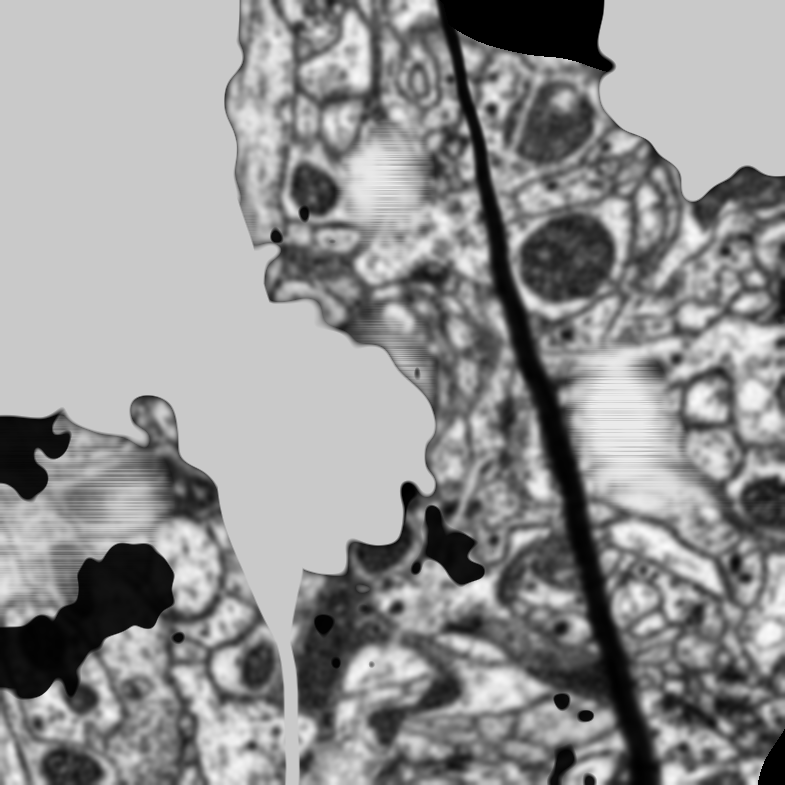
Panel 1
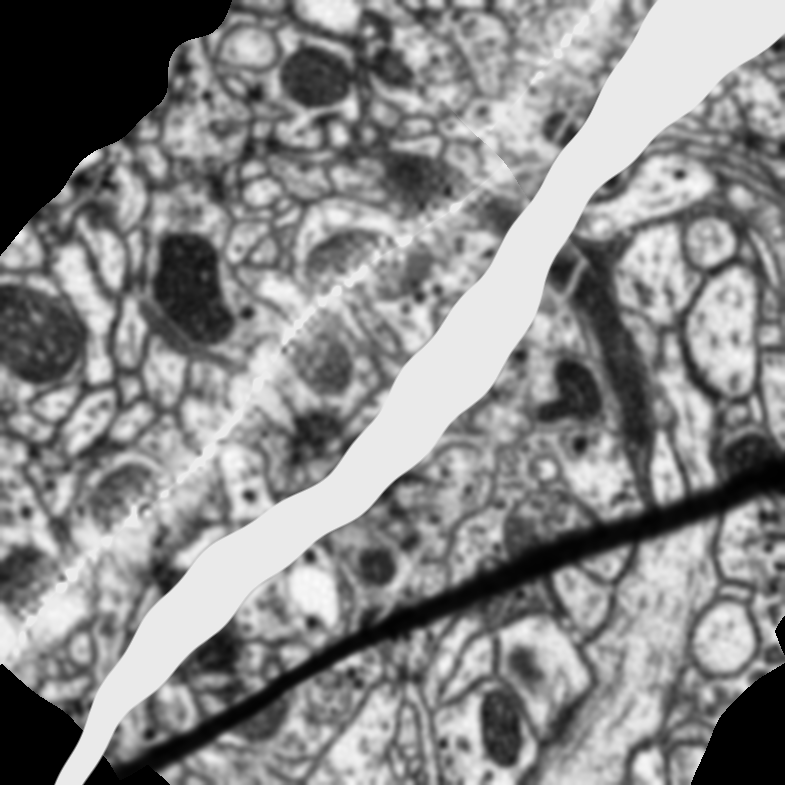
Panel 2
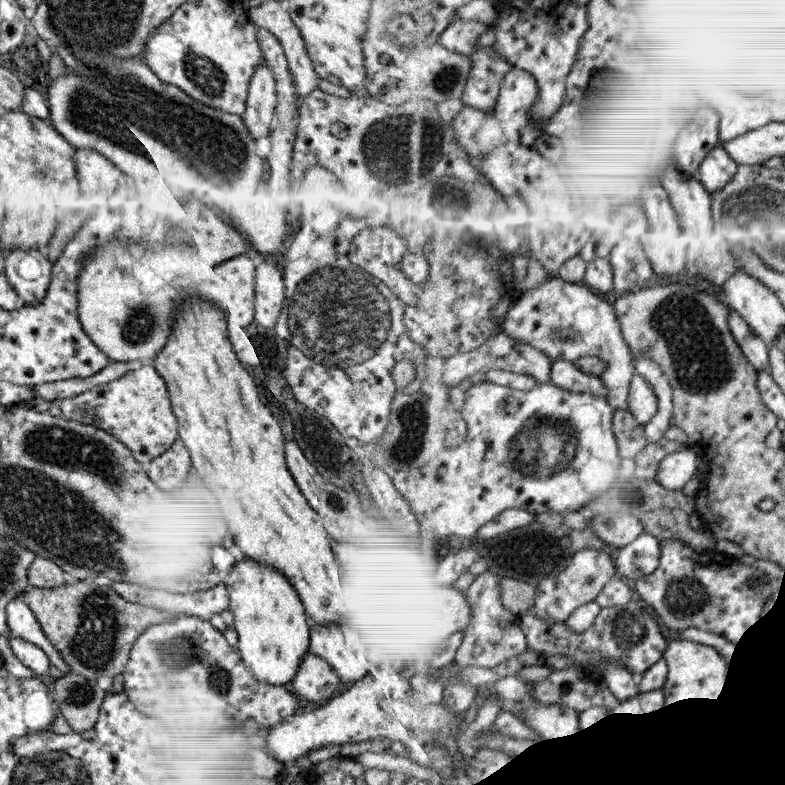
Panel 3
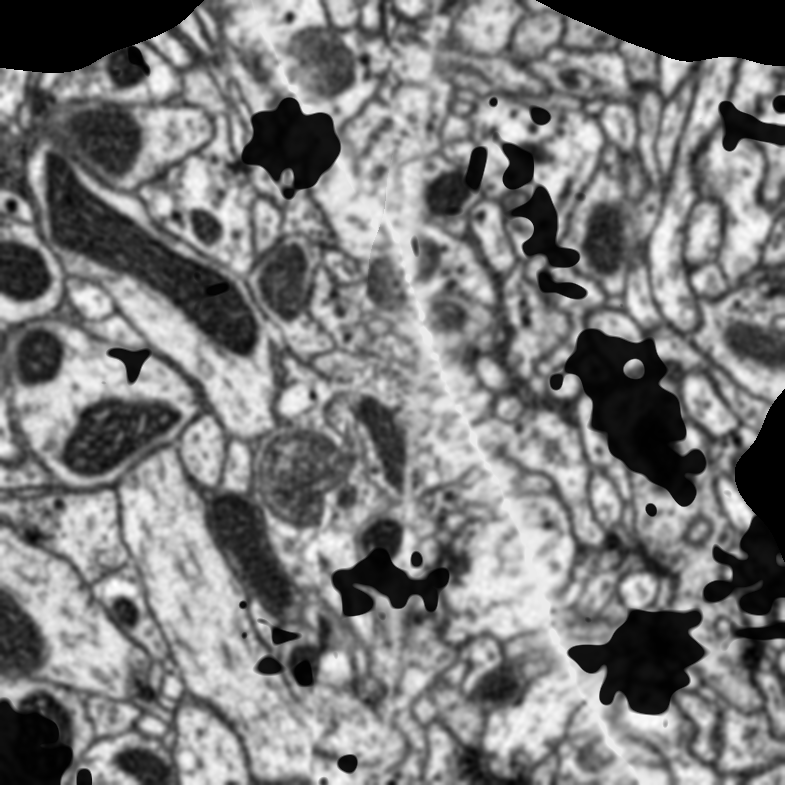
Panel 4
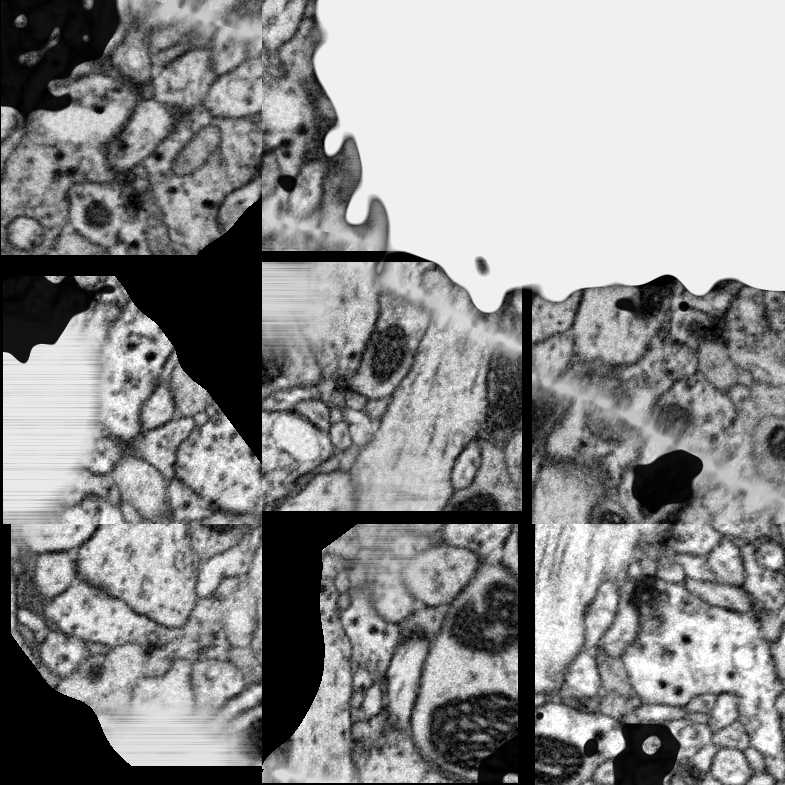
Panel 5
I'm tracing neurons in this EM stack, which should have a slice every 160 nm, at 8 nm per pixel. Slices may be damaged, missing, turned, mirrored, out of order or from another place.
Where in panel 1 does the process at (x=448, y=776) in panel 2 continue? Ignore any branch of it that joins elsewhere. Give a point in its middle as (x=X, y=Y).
(x=319, y=188)

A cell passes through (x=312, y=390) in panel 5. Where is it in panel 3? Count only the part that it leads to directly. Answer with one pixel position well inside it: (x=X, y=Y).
(x=203, y=604)

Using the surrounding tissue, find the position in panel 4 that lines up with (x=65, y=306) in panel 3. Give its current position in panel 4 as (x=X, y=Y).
(x=20, y=418)

